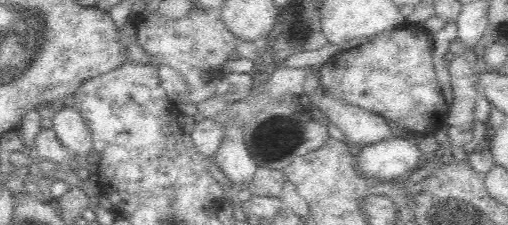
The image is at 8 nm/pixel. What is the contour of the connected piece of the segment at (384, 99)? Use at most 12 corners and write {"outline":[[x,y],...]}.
{"outline":[[422,25],[324,63],[318,87],[430,137],[450,113]]}

